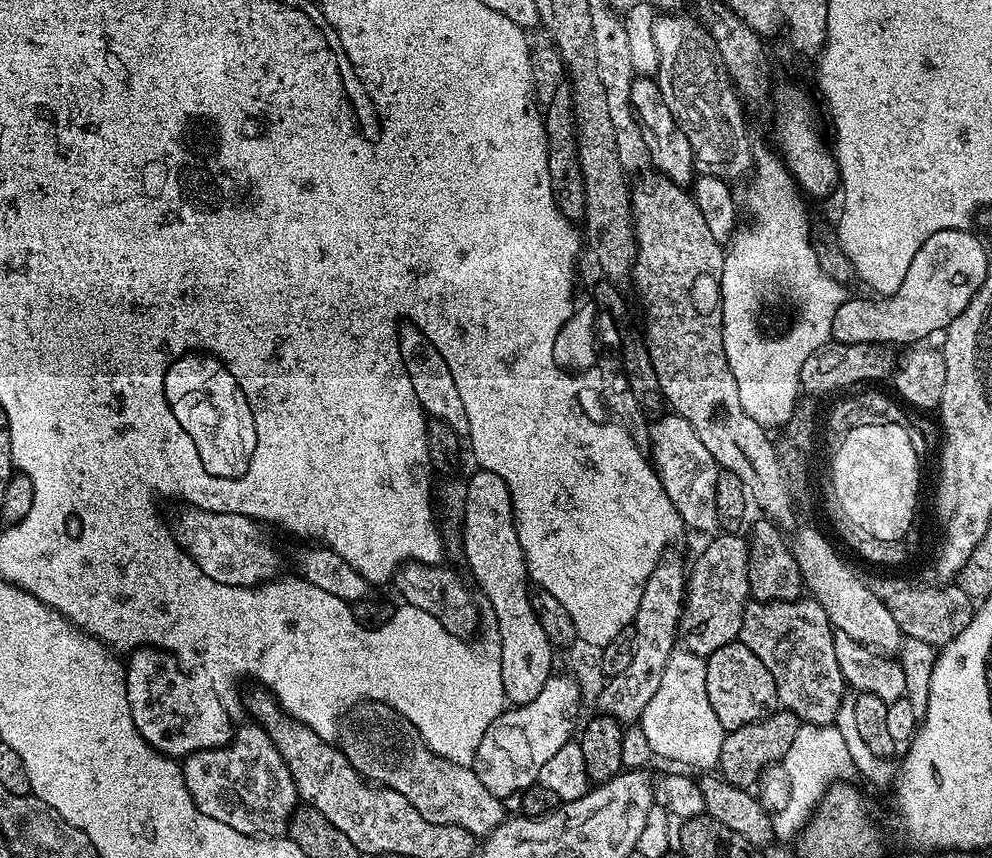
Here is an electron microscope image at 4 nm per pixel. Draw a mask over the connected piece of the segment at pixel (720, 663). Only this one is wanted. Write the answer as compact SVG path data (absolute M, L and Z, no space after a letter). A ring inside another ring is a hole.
M734 639L726 646L714 650L704 661L706 666L706 694L710 694L710 706L718 714L718 722L724 729L731 730L746 726L750 722L764 720L777 711L776 679L766 666L762 666L758 654L750 646Z

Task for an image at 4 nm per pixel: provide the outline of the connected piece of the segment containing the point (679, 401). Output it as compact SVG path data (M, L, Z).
M648 174L641 180L644 181L631 189L632 222L635 224L637 245L636 261L633 264L630 284L636 287L636 292L640 295L640 304L644 307L644 328L648 331L649 336L647 336L646 340L648 353L650 354L650 362L654 362L654 374L658 374L658 386L662 386L665 405L667 405L675 415L686 418L686 422L690 422L694 434L698 434L698 439L702 441L702 446L706 446L706 450L710 450L710 454L723 471L738 474L738 478L742 482L745 492L748 493L751 503L755 505L755 507L757 504L757 506L764 511L761 513L763 513L768 520L773 524L779 521L787 522L794 516L794 510L792 510L794 496L790 491L790 481L780 468L780 463L776 457L776 445L773 437L769 435L765 428L758 422L754 422L754 418L750 418L746 414L746 410L742 410L742 402L738 398L738 382L726 362L726 350L724 349L724 315L720 309L720 275L724 269L725 249L718 242L714 242L714 234L710 234L710 230L706 226L706 221L702 219L702 210L698 210L698 206L692 200L691 195L689 195L681 185L672 184L667 178L659 174Z

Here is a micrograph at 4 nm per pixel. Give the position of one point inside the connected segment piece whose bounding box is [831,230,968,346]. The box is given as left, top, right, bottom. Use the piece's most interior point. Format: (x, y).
(920, 307)

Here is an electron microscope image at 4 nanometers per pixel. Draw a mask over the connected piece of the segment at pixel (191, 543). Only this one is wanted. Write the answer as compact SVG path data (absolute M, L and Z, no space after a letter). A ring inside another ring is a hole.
M187 507L174 524L176 543L200 567L226 586L255 587L277 575L280 556L272 549L268 536L257 521L242 512L206 512L201 508Z

